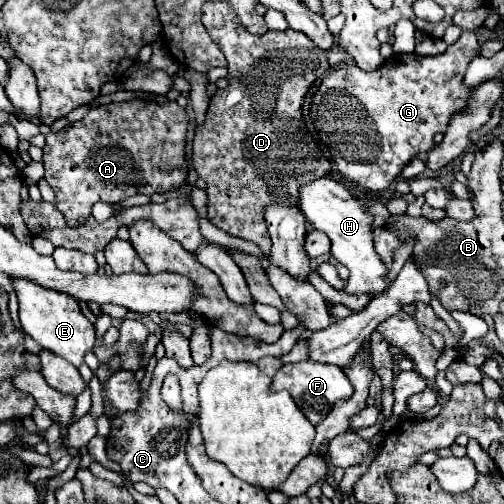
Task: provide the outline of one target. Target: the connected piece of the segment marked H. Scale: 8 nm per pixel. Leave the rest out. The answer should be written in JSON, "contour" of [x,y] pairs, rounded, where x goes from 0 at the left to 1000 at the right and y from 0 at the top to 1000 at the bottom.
{"contour":[[[631,353],[595,377],[595,413],[627,456],[651,464],[659,476],[659,508],[690,532],[694,552],[687,563],[690,583],[758,583],[774,563],[766,560],[770,532],[742,496],[742,433],[675,361],[663,353]]]}

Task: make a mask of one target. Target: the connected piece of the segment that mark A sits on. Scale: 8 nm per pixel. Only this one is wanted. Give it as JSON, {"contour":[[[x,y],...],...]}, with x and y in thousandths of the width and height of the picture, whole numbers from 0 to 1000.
{"contour":[[[258,198],[258,202],[222,202],[179,218],[163,238],[131,250],[119,262],[99,262],[91,270],[87,290],[87,353],[111,381],[111,413],[127,425],[135,448],[163,448],[175,429],[179,413],[190,401],[242,401],[246,393],[270,385],[325,385],[337,377],[353,377],[369,365],[369,262],[373,262],[373,230],[365,214],[349,202],[310,206],[286,198]]]}

